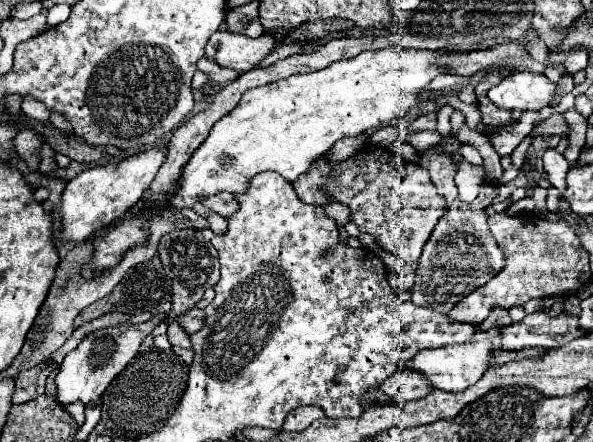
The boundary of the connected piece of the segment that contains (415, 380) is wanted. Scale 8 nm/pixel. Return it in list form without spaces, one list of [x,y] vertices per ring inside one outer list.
[[[397,370],[389,376],[389,380],[385,380],[381,390],[393,396],[395,400],[418,400],[428,395],[433,388],[422,374]]]

